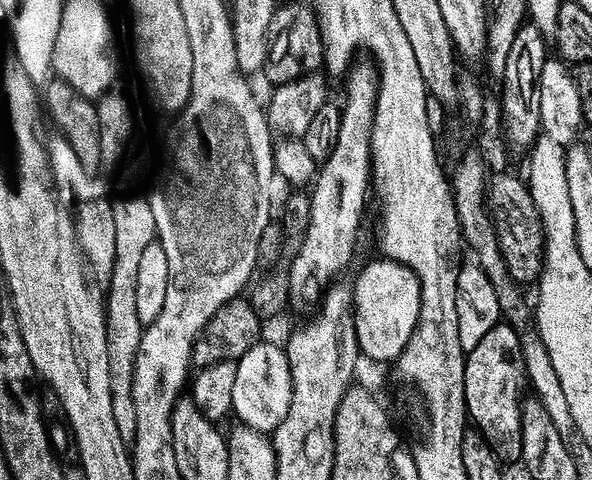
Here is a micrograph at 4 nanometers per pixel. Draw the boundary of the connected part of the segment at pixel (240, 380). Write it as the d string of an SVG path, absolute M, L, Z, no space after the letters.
M261 342L250 346L246 354L236 361L234 370L234 402L231 415L241 425L265 434L275 432L290 410L292 397L292 368L288 365L288 353L276 344Z

